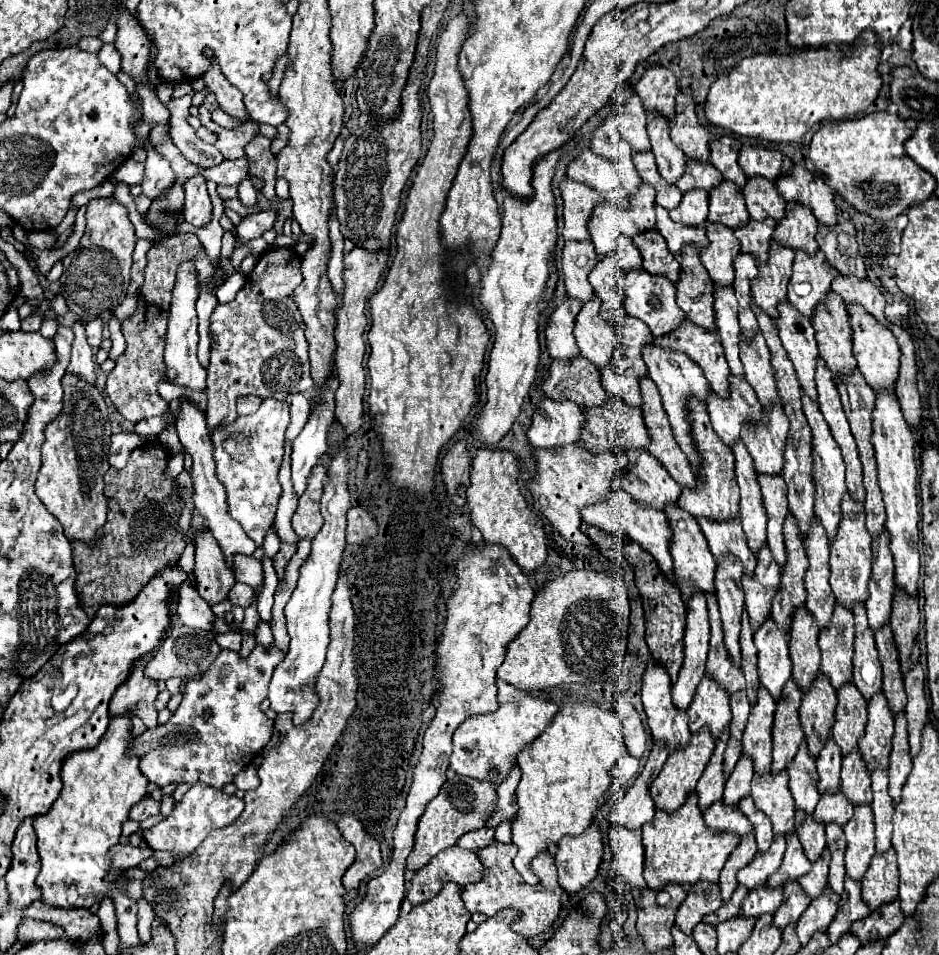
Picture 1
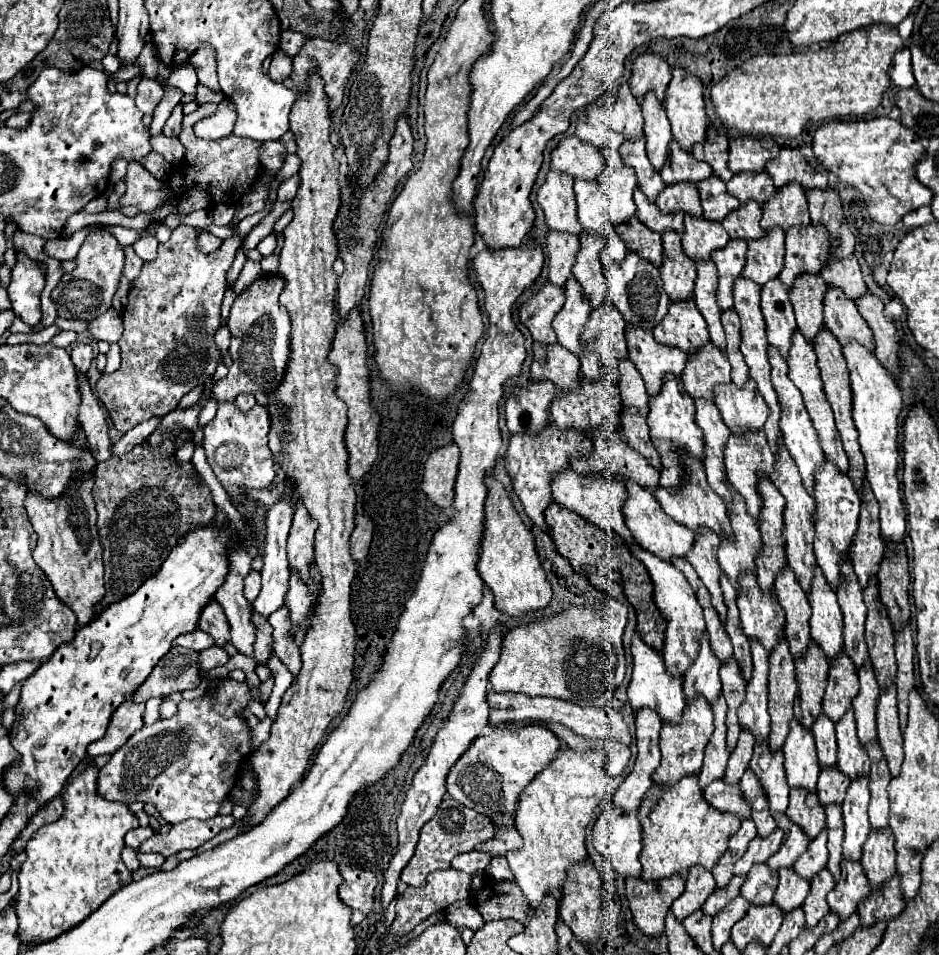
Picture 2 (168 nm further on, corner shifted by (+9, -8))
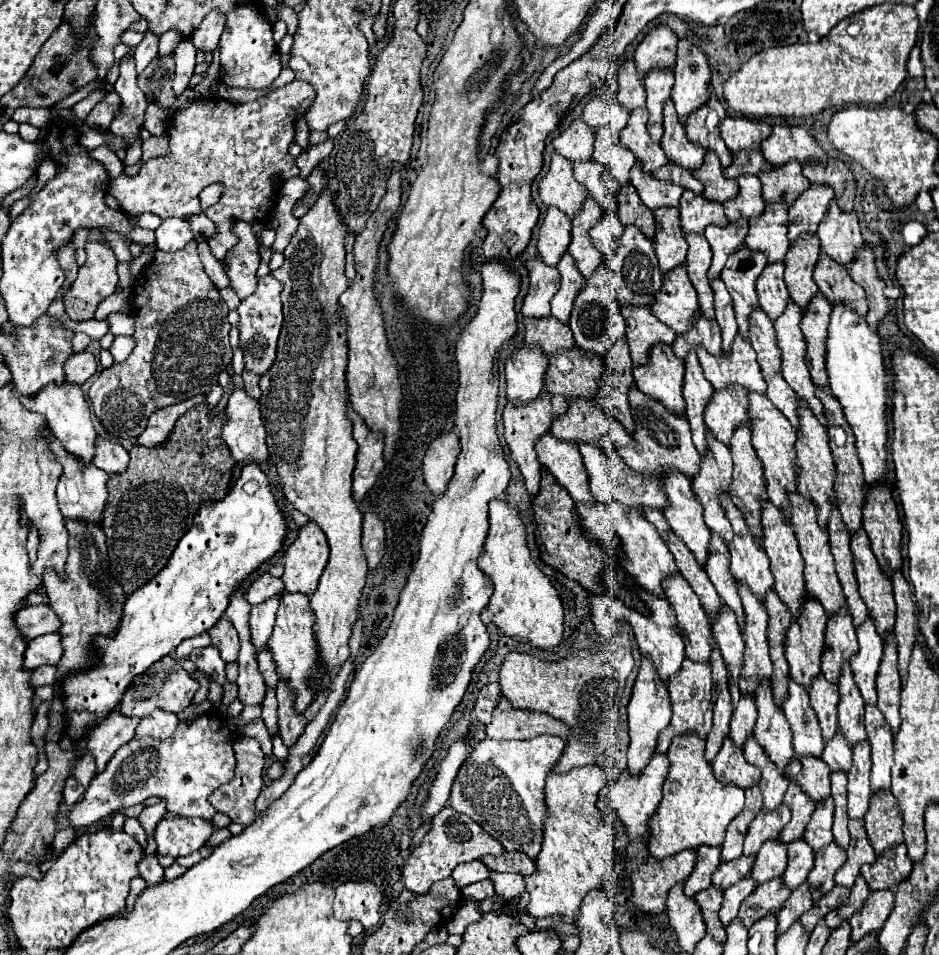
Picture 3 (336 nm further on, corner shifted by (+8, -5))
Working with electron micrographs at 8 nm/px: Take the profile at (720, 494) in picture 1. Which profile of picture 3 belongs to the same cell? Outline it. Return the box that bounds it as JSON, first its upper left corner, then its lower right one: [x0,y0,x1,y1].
[633,346,685,418]

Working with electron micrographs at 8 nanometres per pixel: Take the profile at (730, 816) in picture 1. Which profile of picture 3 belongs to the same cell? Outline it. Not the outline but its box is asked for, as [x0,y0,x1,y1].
[713,738,759,790]

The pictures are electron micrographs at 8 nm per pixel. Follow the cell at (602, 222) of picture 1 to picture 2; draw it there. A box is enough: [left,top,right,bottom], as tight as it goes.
[574,179,608,233]

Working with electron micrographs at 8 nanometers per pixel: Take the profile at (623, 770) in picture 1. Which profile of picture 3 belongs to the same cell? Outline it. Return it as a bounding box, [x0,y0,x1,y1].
[487,698,567,740]

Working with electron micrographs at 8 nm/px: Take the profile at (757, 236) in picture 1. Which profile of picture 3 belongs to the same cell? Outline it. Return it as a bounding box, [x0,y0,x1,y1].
[725,176,765,222]

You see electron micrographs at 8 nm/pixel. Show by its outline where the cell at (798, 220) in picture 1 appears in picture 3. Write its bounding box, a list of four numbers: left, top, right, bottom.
[759,162,811,206]

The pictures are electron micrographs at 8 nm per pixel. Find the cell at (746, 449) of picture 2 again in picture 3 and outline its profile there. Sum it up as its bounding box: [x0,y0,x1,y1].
[705,388,751,446]

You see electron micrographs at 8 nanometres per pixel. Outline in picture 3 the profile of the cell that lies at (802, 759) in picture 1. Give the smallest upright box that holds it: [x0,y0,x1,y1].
[783,680,823,758]

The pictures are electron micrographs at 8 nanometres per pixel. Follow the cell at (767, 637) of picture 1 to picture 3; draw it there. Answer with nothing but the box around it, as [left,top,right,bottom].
[723,494,775,604]

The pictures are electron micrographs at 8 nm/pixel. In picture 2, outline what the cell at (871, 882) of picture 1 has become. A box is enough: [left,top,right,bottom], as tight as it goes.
[862,827,896,887]

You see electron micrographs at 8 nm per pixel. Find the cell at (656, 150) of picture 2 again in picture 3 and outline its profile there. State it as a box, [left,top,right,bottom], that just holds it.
[645,68,673,142]

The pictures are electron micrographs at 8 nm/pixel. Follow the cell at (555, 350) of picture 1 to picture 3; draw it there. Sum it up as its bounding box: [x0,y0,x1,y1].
[521,260,559,318]

